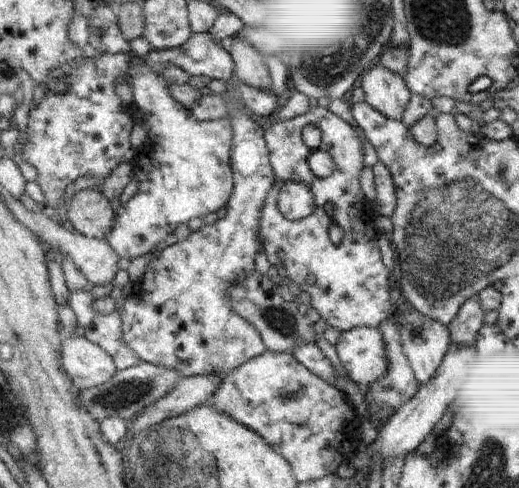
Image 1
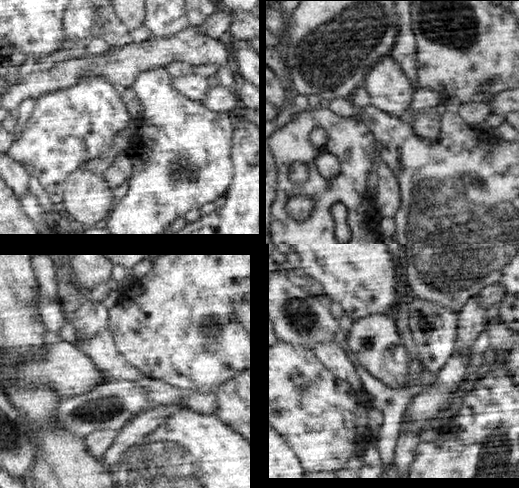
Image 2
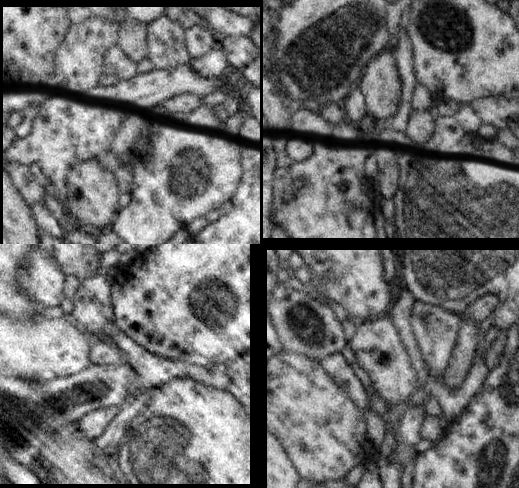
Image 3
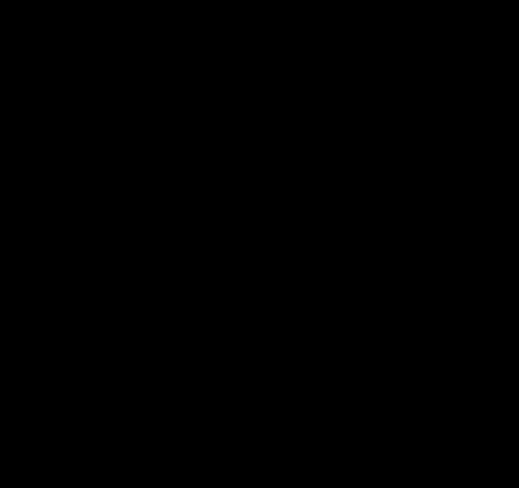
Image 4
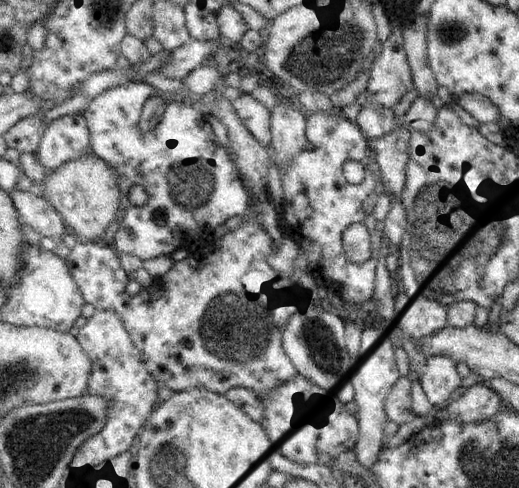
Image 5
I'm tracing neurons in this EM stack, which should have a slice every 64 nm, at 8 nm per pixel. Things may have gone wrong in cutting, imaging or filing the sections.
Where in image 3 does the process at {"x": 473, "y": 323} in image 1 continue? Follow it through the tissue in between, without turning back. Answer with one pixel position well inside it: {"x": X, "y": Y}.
{"x": 464, "y": 351}

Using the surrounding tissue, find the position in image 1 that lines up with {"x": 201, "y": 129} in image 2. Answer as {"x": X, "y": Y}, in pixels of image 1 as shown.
{"x": 202, "y": 139}

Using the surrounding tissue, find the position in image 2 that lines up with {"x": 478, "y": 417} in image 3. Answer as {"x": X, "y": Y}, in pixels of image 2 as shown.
{"x": 479, "y": 410}

